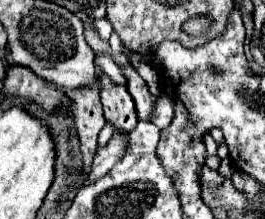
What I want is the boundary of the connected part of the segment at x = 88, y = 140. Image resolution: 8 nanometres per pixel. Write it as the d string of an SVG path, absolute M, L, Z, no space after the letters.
M82 88L78 92L68 94L74 102L72 112L76 120L76 130L80 138L80 152L82 152L82 170L84 174L90 174L94 156L98 152L98 134L104 128L106 120L102 116L102 104L98 88Z

